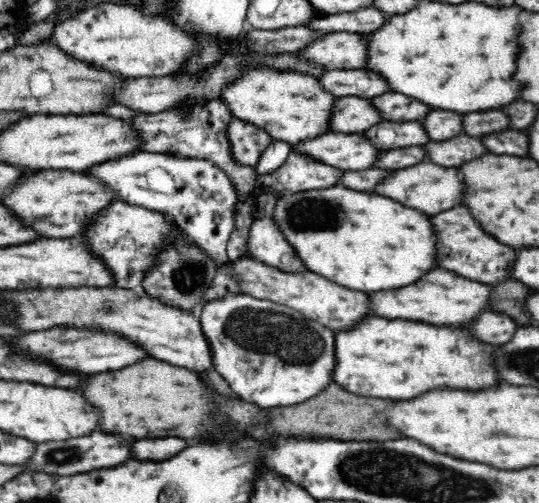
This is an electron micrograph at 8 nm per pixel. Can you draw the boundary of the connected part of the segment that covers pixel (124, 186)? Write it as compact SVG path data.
M144 151L102 165L94 165L84 173L102 179L102 183L108 183L122 201L146 207L150 211L160 211L174 219L174 223L182 227L186 235L196 241L218 267L230 263L228 241L230 235L234 235L232 231L236 227L238 191L234 189L230 175L222 167L214 165L208 159L188 159Z

